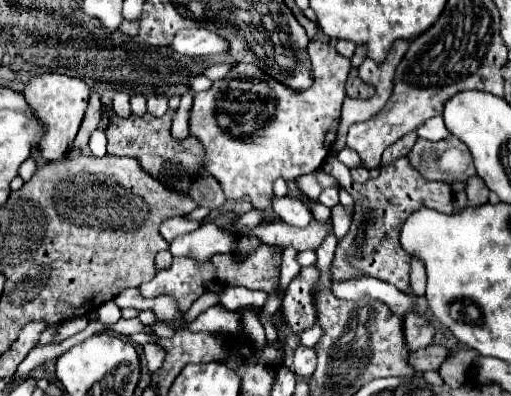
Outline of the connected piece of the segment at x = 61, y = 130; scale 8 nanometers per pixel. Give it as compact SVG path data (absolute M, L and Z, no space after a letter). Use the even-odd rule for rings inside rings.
M31 75L31 79L25 85L25 97L29 105L37 109L35 115L43 121L47 129L43 141L39 143L43 159L55 161L55 159L65 157L73 147L73 139L81 125L83 113L89 105L91 87L83 79L75 79L69 75Z

